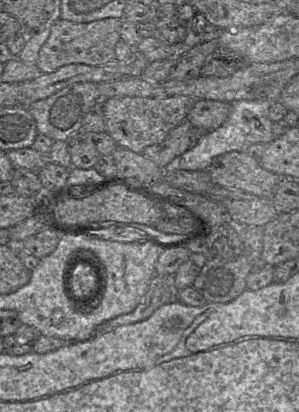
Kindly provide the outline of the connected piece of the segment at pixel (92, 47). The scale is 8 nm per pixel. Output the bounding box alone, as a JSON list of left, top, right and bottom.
[36,18,122,74]

